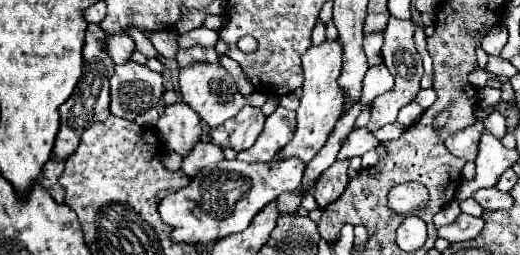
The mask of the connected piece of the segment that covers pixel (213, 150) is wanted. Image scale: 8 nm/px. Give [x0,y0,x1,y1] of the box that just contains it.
[182,142,224,178]

